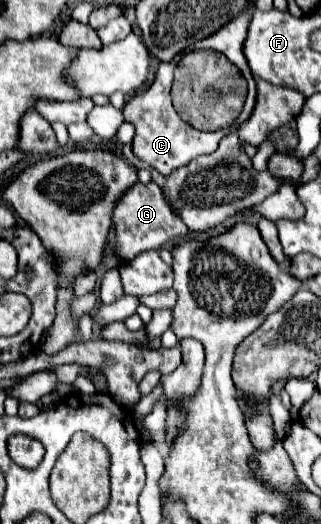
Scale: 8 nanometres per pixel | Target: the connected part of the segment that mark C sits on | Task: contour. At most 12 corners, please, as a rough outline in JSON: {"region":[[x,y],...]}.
{"region":[[180,56],[124,106],[134,156],[170,176],[214,152],[226,130],[196,130],[170,100]]}

